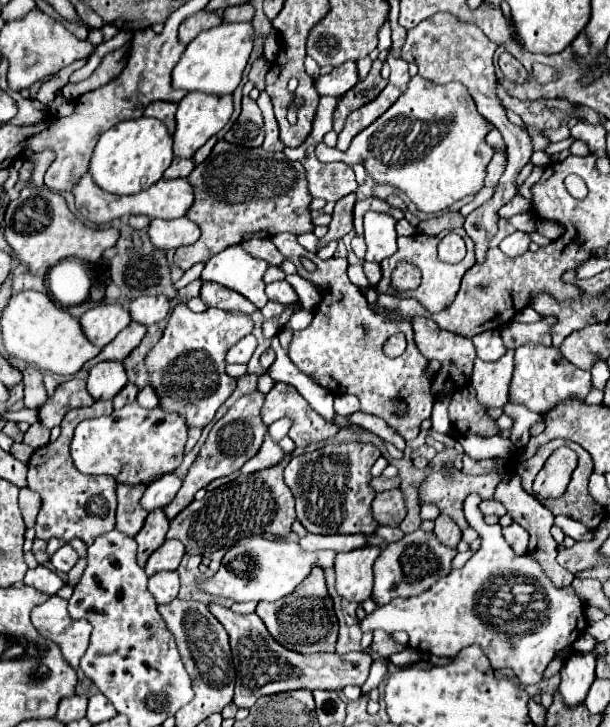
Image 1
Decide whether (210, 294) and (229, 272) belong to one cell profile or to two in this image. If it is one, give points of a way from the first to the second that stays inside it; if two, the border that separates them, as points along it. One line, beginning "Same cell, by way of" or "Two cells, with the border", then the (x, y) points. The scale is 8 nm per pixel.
Two cells, with the border (203, 282), (215, 282), (217, 285), (235, 290), (238, 294), (242, 294), (246, 300), (249, 300), (256, 310)

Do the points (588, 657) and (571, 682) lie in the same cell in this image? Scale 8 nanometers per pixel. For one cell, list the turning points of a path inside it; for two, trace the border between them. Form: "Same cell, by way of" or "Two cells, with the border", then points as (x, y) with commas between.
Same cell, by way of (582, 669)

